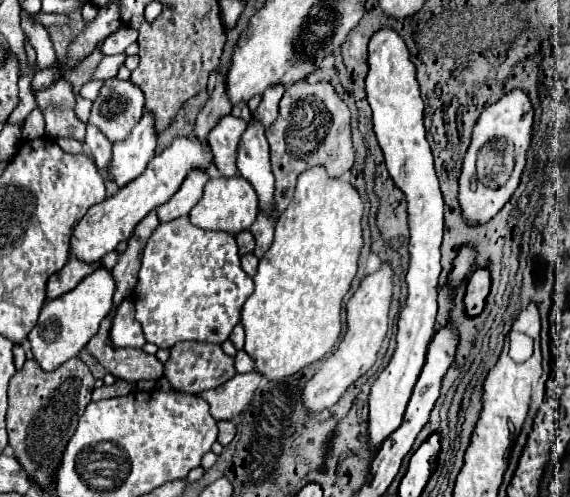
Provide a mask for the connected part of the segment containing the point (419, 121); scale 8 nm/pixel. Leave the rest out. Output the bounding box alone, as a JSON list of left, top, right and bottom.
[365,30,443,448]

